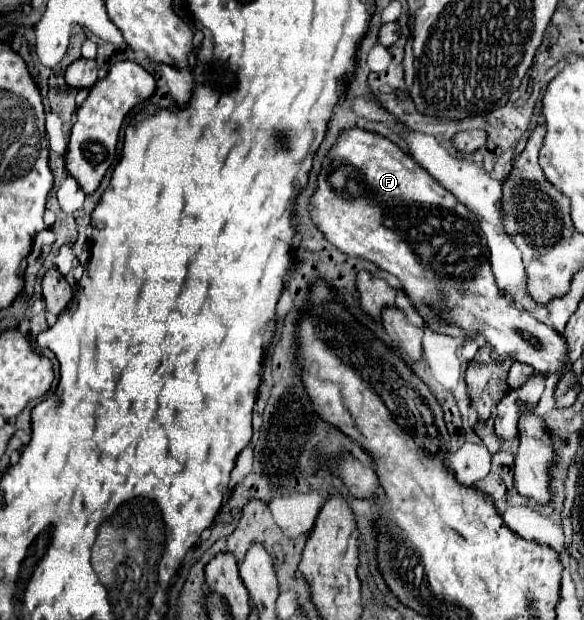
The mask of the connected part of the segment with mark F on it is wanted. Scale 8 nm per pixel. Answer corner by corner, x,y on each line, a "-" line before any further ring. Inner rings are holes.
342,129
328,155
322,159
318,185
308,203
312,223
340,251
362,257
400,279
402,289
410,297
414,309
434,333
468,339
482,335
490,345
494,361
514,359
534,367
540,373
560,373
568,359
566,341
548,325
534,319
528,311
508,301
496,285
486,235
478,219
426,169
422,169
408,153
390,139
360,129

